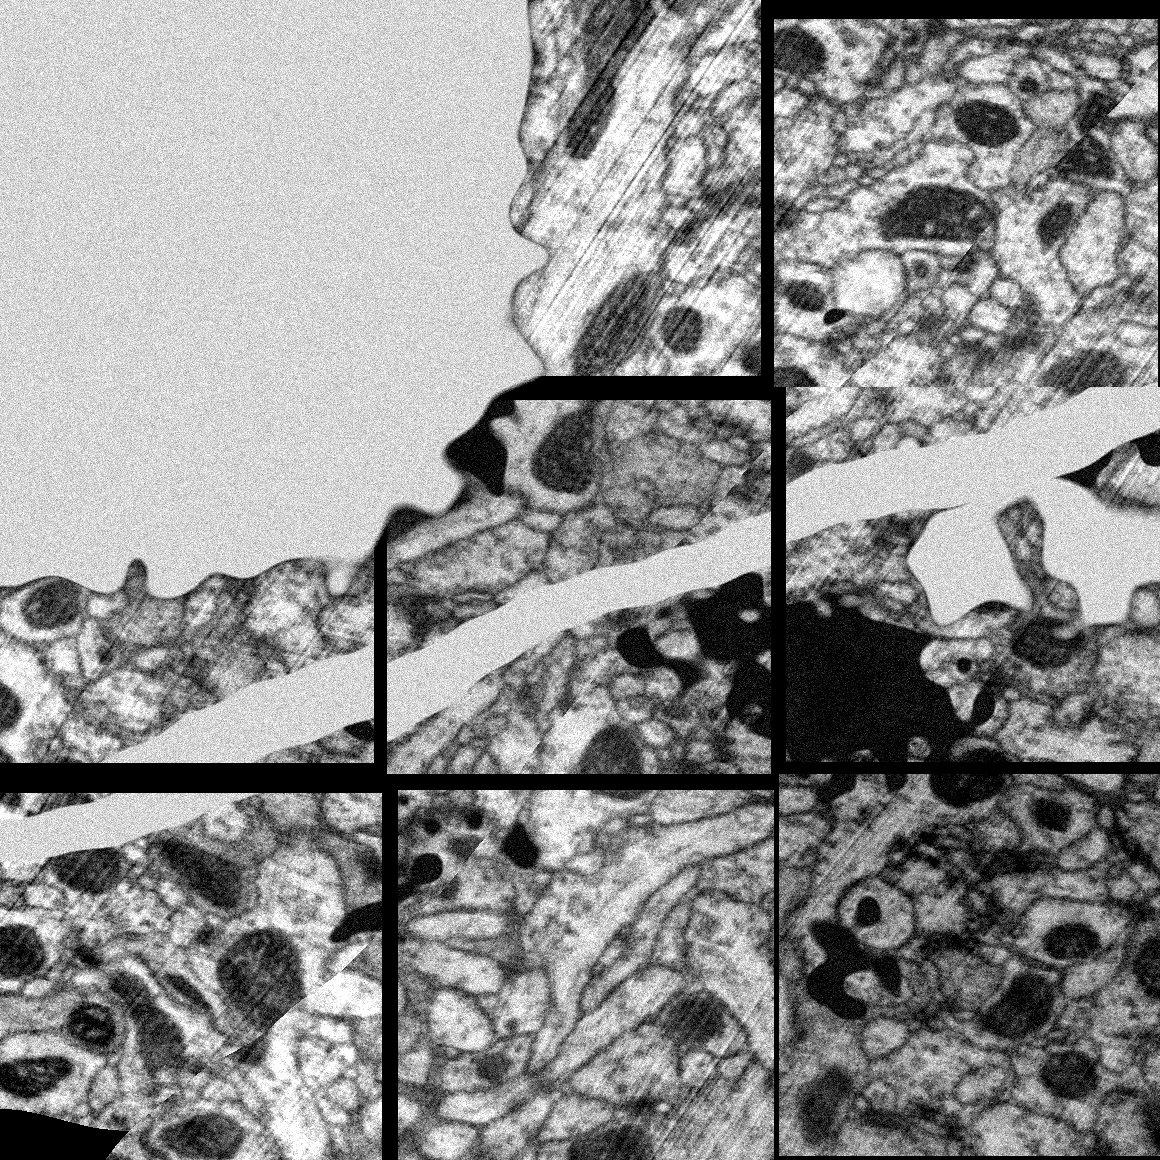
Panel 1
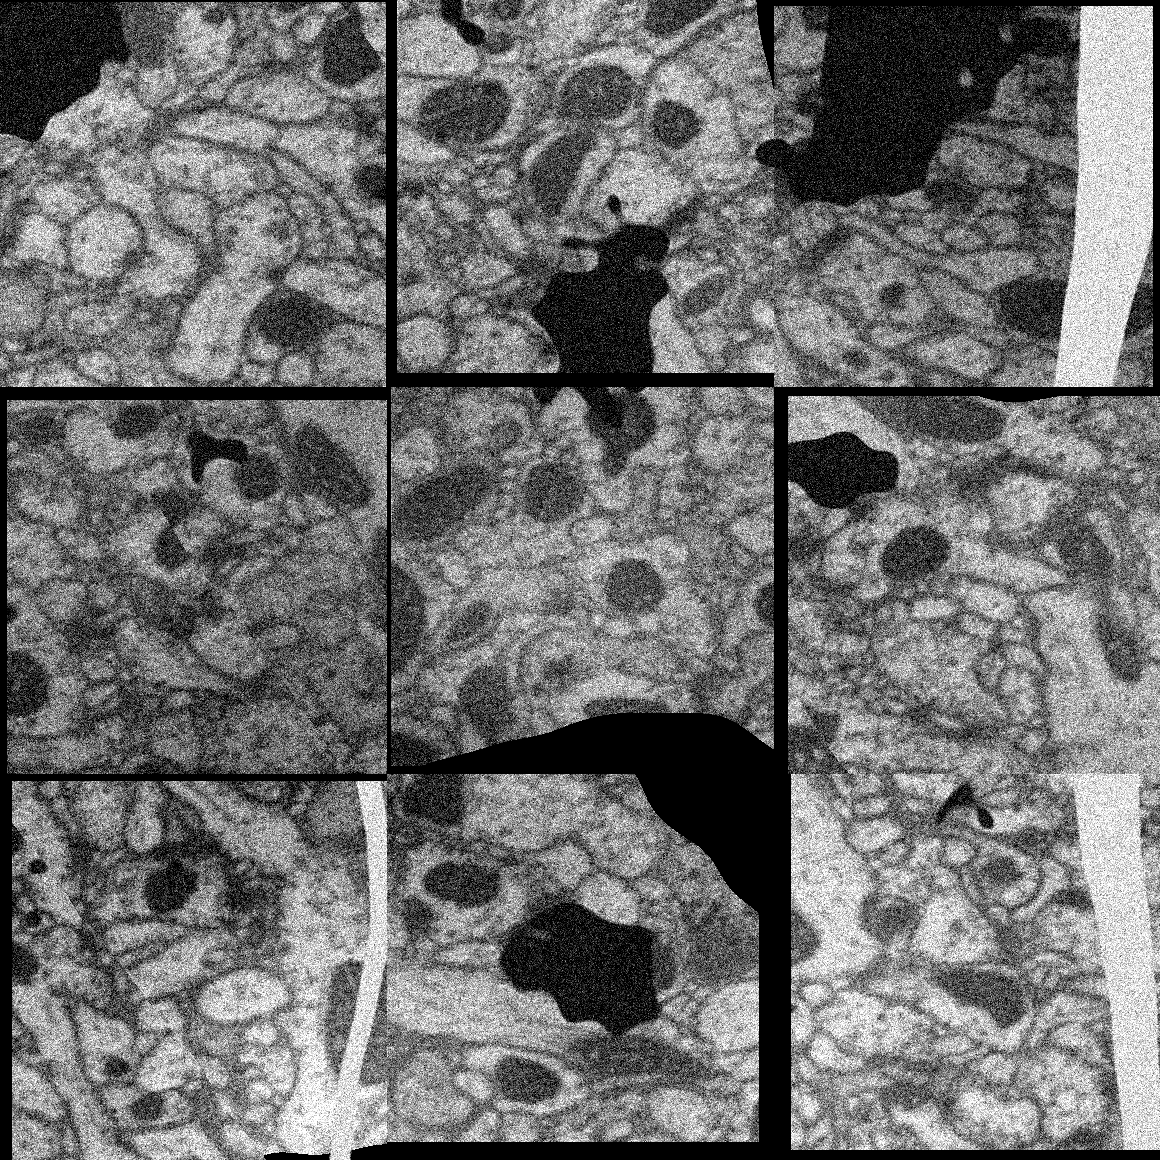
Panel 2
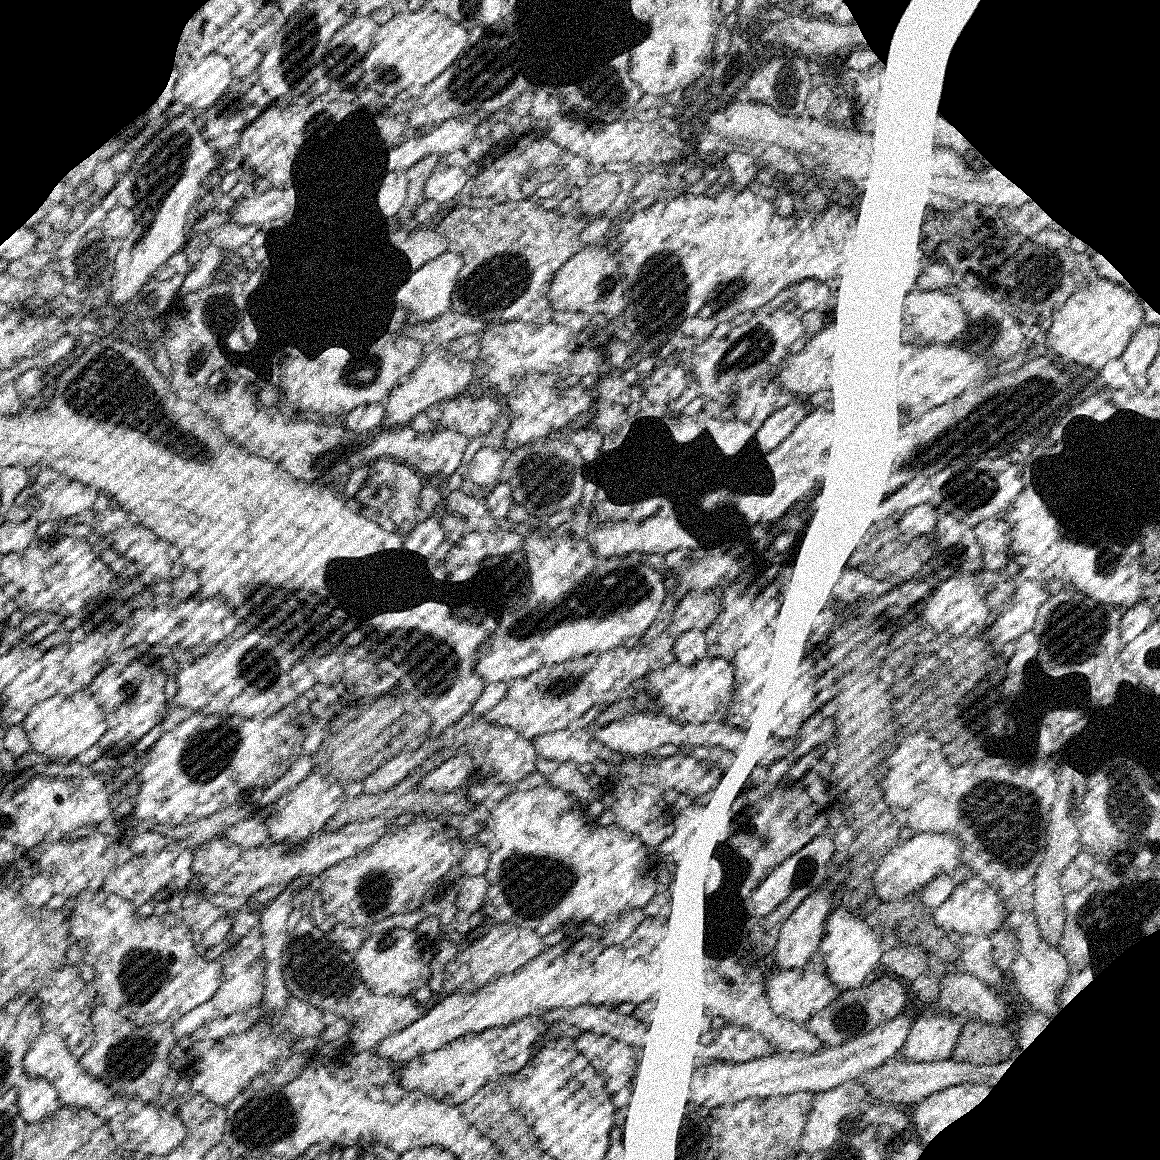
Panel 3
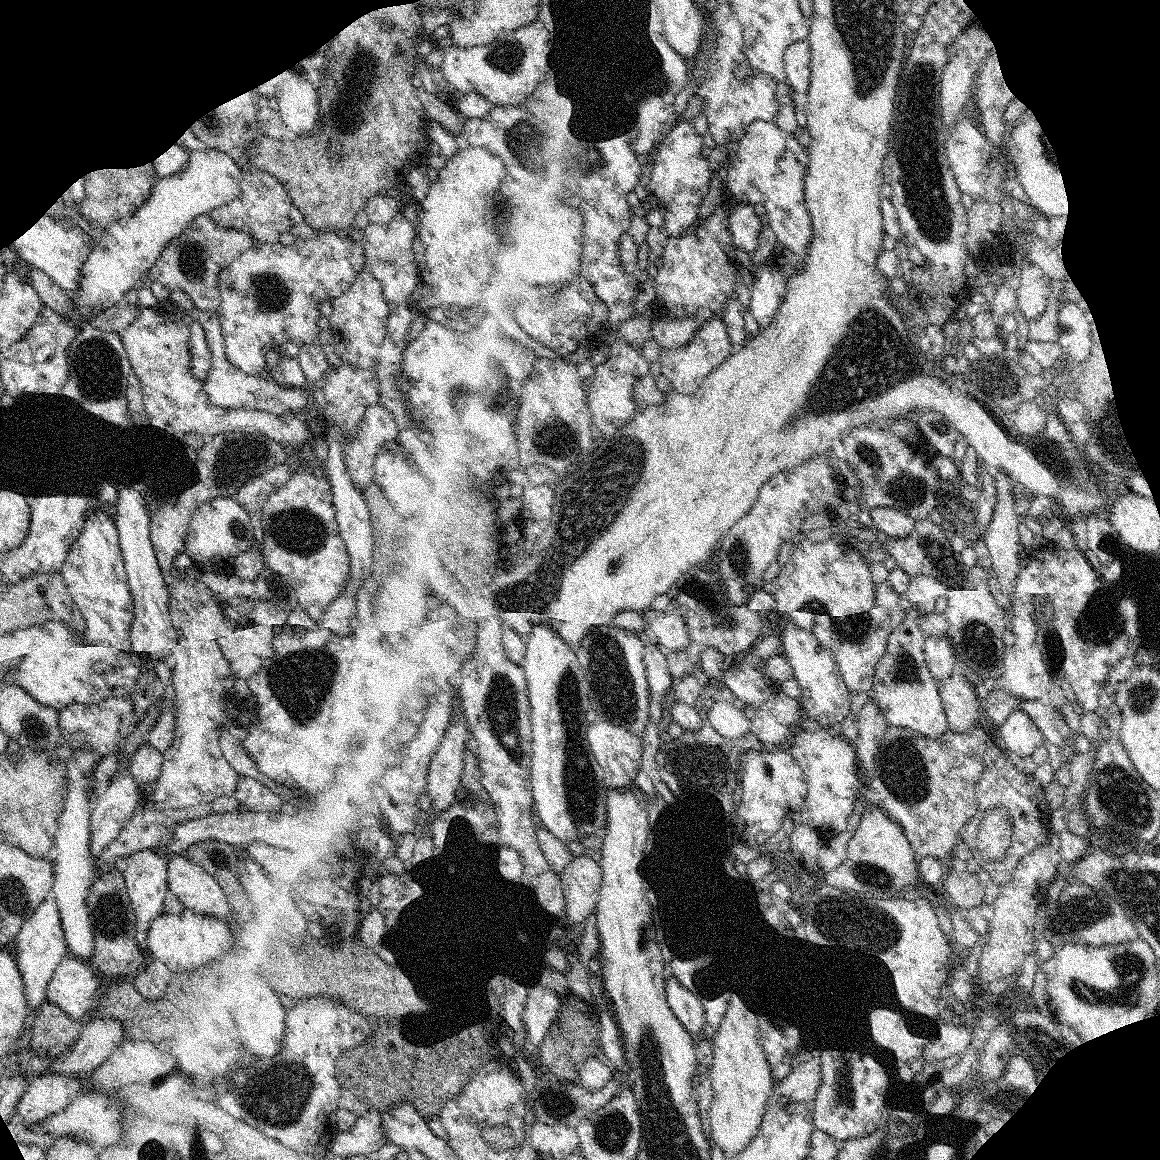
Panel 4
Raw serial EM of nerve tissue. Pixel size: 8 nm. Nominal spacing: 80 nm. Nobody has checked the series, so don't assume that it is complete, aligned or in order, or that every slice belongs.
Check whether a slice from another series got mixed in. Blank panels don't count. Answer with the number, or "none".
none

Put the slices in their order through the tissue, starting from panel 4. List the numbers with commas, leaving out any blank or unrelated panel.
4, 3, 1, 2

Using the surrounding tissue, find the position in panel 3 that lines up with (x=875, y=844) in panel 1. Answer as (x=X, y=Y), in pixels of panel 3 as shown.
(x=384, y=1122)

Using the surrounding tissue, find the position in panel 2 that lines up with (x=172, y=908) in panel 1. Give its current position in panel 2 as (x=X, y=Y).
(x=468, y=546)

